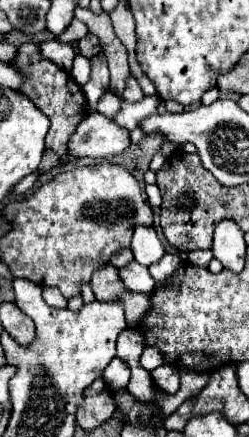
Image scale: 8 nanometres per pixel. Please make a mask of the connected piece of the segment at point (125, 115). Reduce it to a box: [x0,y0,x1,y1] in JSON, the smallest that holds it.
[113,95,161,129]

